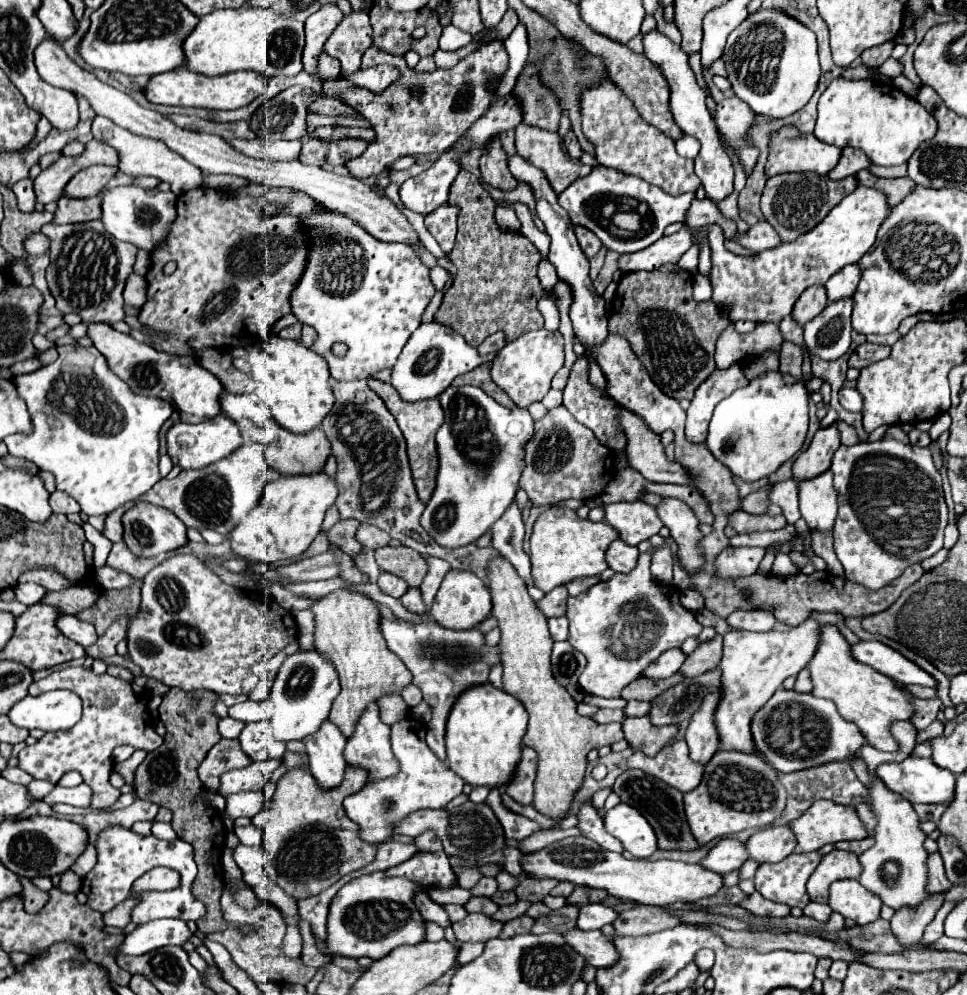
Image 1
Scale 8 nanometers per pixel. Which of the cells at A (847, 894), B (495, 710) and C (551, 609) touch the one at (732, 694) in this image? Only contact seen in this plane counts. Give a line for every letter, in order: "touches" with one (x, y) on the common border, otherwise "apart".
A: apart
B: apart
C: apart

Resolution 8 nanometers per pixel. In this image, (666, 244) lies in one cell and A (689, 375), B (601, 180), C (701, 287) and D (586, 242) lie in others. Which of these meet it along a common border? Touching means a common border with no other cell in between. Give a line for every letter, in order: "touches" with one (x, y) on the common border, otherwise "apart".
A: touches (652, 269)
B: touches (643, 248)
C: apart
D: apart

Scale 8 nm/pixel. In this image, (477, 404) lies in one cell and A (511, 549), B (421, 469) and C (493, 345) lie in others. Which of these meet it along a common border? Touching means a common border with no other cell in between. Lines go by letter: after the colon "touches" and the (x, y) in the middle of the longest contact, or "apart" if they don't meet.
A: touches (502, 515)
B: touches (436, 449)
C: apart

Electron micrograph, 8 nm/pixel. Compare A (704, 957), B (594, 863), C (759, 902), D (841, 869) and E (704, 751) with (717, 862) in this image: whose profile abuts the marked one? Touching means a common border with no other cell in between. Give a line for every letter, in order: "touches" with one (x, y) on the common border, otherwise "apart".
A: apart
B: touches (710, 869)
C: apart
D: apart
E: apart

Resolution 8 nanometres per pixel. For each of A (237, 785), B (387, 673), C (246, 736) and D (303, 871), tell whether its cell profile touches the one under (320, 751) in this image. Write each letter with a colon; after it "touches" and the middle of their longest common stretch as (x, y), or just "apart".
A: apart
B: touches (338, 728)
C: apart
D: touches (328, 789)

